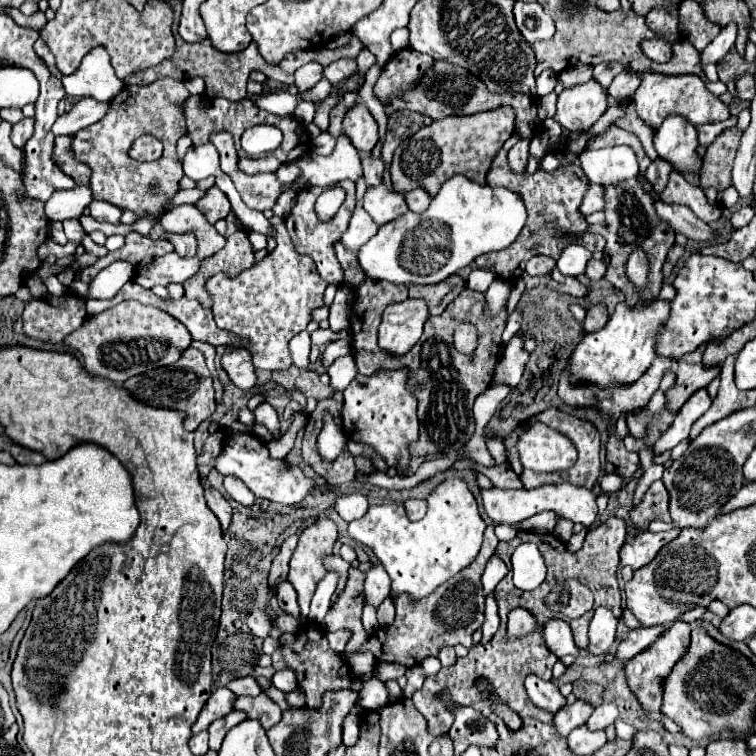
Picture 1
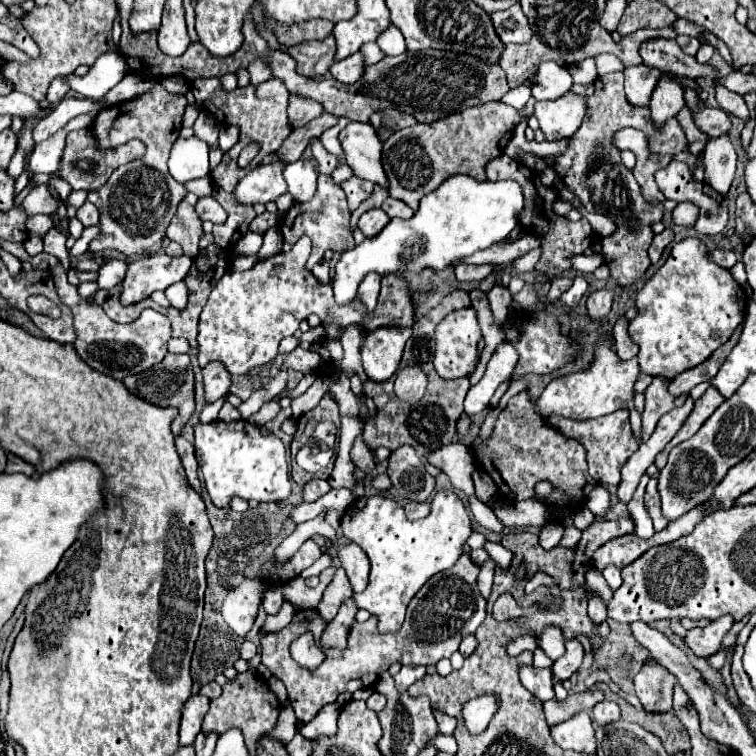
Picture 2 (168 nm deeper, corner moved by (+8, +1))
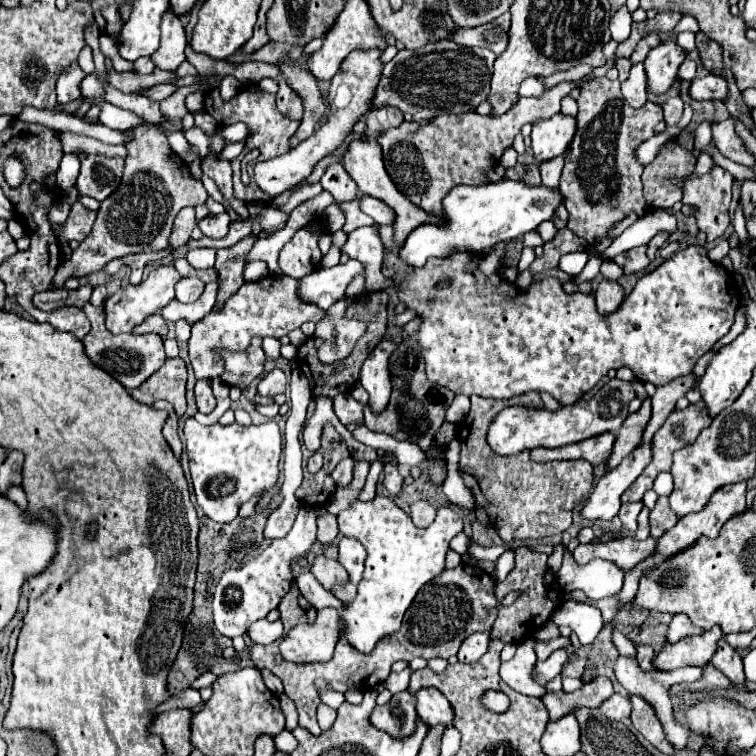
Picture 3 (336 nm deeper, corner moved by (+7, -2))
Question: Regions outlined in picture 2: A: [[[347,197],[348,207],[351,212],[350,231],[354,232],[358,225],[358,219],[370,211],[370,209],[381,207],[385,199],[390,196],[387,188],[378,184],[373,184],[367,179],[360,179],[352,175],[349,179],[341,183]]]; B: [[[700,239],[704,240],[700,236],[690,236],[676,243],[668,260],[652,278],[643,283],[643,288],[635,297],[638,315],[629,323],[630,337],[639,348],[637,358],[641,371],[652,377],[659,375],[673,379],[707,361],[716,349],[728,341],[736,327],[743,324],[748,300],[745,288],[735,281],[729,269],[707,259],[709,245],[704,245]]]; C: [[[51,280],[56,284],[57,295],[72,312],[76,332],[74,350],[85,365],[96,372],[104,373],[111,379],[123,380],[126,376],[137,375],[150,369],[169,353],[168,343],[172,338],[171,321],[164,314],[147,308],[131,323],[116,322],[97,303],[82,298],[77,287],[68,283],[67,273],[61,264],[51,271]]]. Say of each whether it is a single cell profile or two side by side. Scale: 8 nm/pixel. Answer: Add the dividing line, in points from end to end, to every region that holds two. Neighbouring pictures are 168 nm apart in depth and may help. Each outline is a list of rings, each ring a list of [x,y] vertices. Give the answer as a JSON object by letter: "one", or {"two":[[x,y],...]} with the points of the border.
{"A":{"two":[[375,184],[370,195],[351,212]]},"B":"one","C":"one"}

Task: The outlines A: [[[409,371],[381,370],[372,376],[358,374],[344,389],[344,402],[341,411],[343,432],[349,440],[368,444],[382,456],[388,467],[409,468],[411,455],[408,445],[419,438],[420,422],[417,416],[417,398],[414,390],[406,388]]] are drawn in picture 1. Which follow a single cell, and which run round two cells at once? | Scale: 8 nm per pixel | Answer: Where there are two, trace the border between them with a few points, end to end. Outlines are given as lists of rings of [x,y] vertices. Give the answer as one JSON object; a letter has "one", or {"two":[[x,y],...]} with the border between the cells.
{"A":"one"}

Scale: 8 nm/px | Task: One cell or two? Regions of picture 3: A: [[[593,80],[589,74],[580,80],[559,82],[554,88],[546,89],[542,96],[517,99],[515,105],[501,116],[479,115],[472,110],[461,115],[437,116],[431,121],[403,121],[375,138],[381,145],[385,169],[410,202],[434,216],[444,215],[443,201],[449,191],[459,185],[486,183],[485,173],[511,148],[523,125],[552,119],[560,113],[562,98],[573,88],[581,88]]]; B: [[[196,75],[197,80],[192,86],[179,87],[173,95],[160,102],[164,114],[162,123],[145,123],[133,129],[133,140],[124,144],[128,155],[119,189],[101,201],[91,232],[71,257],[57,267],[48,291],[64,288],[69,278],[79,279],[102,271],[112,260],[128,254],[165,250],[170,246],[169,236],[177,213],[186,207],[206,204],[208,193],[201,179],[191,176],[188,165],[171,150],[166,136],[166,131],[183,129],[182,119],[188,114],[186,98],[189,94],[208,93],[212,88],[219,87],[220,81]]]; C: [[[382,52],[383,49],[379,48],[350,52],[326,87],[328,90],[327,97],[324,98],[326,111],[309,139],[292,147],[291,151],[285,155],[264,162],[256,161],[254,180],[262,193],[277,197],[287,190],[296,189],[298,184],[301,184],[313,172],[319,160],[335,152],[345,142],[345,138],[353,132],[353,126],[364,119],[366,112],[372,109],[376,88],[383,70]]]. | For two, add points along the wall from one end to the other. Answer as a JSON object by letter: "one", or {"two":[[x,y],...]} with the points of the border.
{"A":"one","B":"one","C":"one"}

